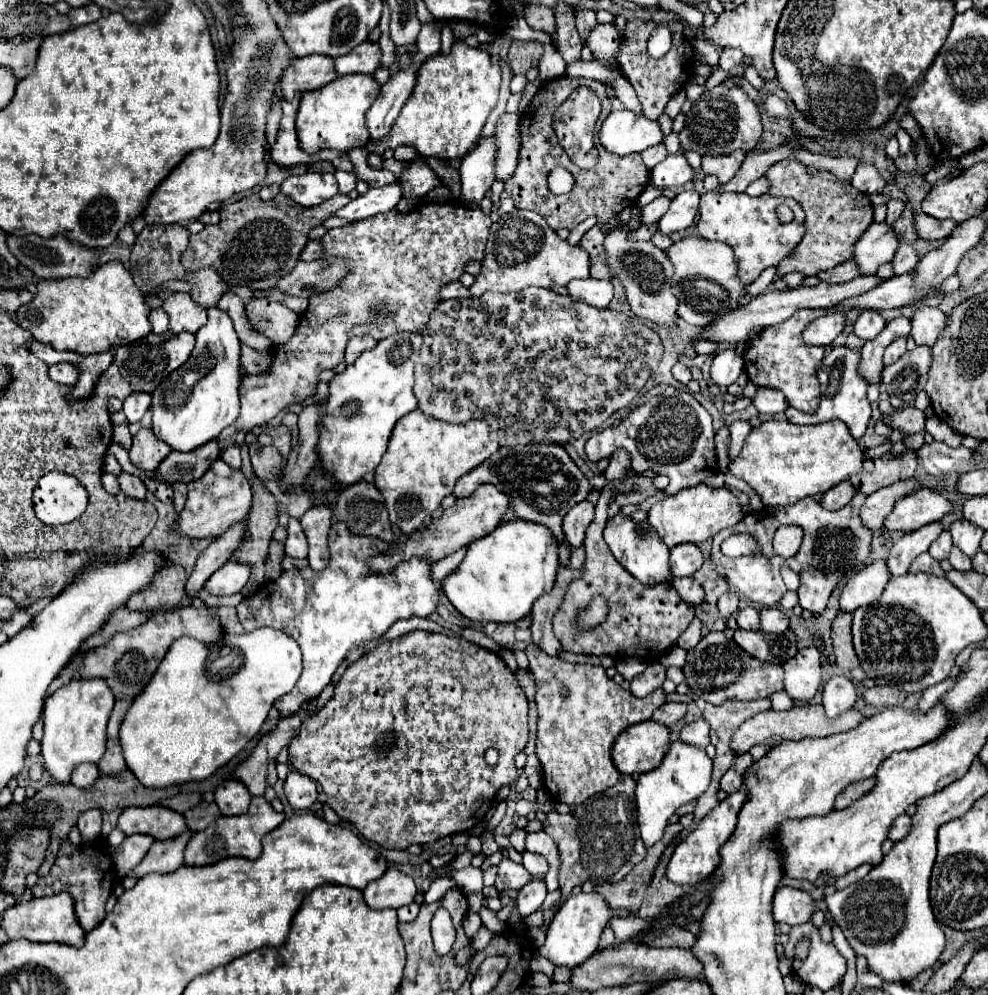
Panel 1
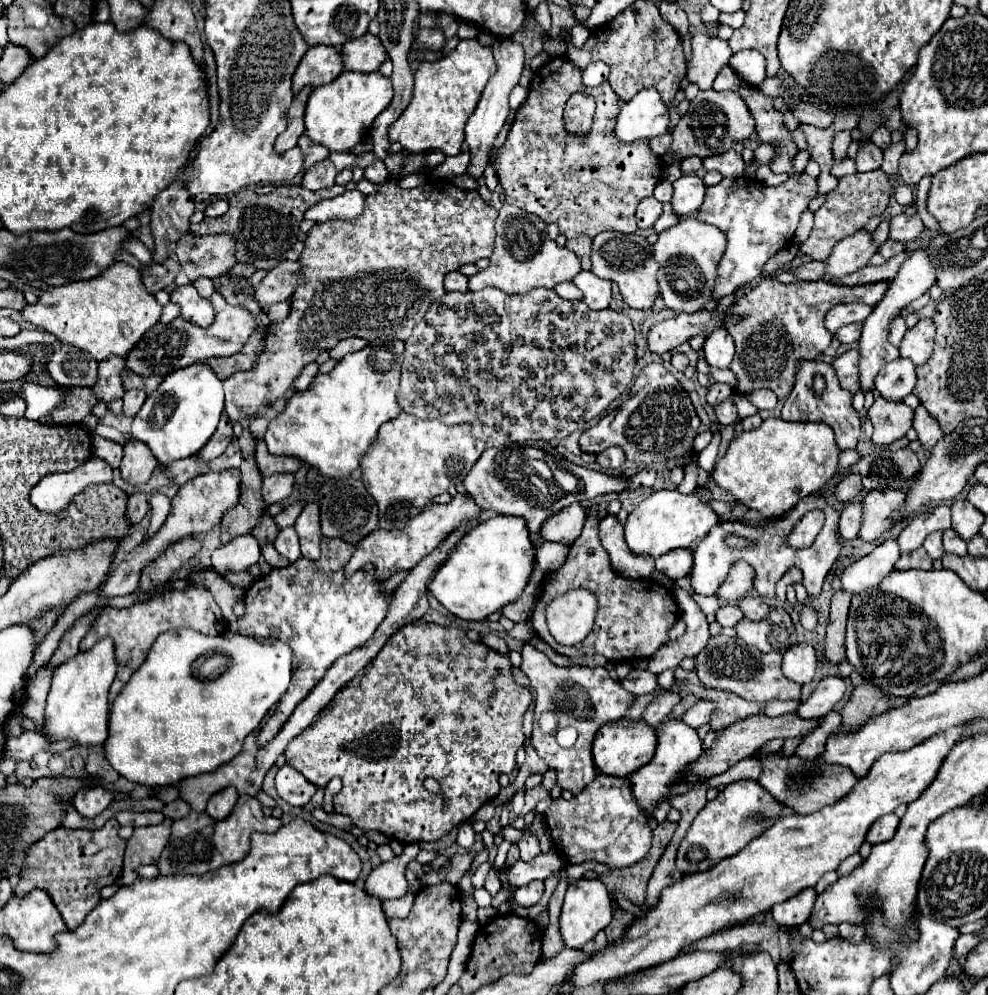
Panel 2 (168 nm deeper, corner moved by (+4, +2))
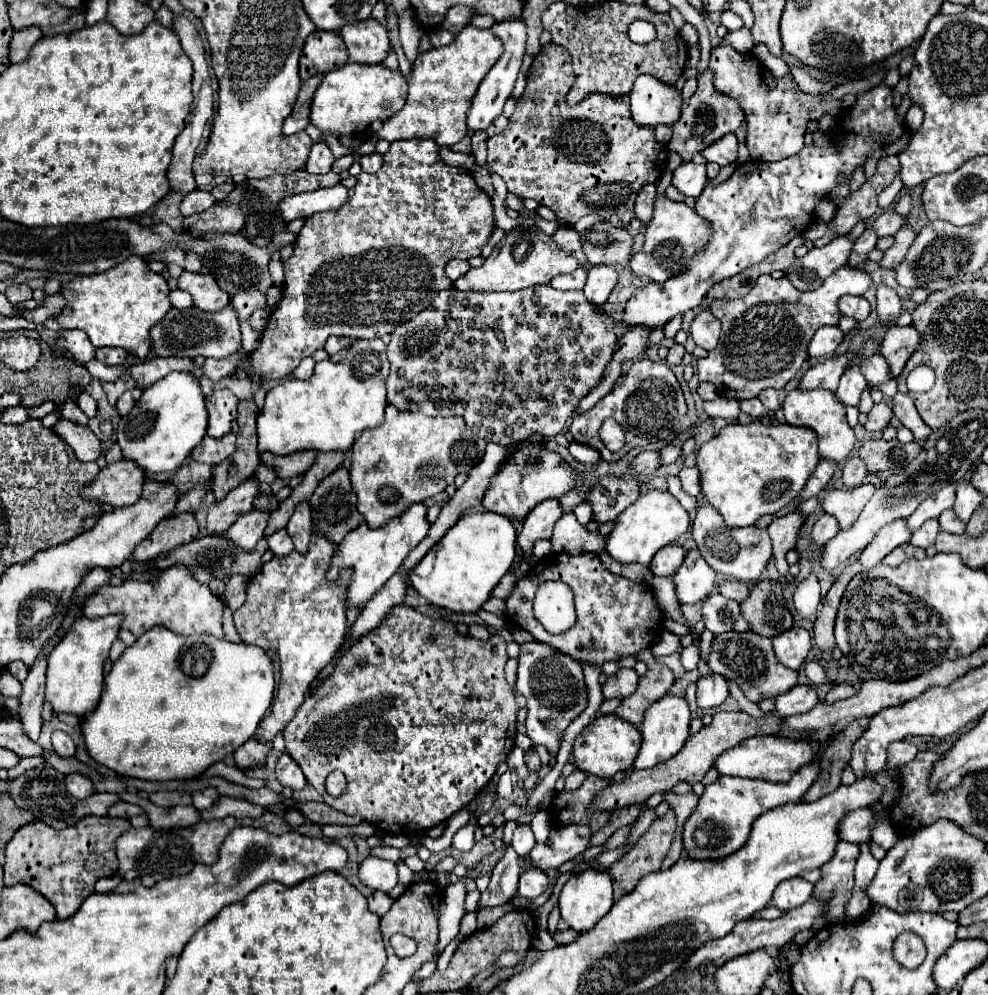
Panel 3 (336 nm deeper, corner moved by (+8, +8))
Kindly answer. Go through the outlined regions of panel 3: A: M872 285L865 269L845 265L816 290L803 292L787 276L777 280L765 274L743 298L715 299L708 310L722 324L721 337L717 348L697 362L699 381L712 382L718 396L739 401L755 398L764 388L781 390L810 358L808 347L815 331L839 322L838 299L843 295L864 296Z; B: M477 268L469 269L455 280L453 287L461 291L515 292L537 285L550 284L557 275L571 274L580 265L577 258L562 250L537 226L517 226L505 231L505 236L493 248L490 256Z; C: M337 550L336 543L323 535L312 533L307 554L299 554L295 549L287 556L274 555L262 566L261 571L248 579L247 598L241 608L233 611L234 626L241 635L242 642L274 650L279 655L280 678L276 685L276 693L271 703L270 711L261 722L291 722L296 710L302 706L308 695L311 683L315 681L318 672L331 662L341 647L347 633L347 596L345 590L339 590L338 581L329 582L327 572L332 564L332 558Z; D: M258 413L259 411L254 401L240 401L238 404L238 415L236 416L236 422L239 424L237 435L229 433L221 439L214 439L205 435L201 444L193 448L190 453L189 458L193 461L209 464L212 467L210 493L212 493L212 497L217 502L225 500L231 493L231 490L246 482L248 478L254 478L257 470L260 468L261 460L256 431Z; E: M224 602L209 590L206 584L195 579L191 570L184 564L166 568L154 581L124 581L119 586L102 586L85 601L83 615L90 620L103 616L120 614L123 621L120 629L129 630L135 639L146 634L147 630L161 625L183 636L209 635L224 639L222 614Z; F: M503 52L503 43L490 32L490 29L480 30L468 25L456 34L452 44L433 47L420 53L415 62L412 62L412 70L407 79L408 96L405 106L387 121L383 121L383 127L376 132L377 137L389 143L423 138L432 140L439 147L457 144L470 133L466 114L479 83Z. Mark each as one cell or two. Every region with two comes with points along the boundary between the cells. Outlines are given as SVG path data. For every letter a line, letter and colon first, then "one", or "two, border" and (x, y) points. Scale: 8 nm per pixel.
A: one
B: one
C: one
D: two, border (236, 435), (235, 449), (230, 456), (212, 467)
E: one
F: one

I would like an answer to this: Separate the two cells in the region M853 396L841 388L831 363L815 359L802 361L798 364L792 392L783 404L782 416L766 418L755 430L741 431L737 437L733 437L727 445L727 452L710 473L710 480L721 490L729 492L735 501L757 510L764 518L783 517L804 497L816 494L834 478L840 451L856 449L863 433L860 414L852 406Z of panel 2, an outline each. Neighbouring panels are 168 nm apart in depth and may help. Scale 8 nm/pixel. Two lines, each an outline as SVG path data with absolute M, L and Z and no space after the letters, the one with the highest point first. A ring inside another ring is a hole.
M815 359L802 361L798 364L792 392L783 404L781 417L786 422L823 423L834 432L839 451L854 450L863 433L860 414L852 406L853 396L854 394L841 388L831 363Z
M782 417L766 418L755 430L741 431L741 434L732 438L726 450L710 473L710 480L721 490L729 492L735 501L757 510L768 519L783 517L784 513L790 512L804 497L824 488L836 475L840 455L831 427L823 423L786 422Z

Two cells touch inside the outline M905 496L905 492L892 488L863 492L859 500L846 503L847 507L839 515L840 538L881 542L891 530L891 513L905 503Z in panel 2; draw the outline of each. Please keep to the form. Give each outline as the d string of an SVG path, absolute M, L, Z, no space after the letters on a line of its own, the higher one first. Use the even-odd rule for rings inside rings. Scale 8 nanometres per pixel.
M892 488L863 492L859 501L863 508L858 538L865 542L881 542L890 529L890 517L894 510L905 503L906 493Z
M859 500L854 501L854 503L846 503L846 506L845 510L839 515L839 536L844 540L854 540L854 538L858 538L863 508Z

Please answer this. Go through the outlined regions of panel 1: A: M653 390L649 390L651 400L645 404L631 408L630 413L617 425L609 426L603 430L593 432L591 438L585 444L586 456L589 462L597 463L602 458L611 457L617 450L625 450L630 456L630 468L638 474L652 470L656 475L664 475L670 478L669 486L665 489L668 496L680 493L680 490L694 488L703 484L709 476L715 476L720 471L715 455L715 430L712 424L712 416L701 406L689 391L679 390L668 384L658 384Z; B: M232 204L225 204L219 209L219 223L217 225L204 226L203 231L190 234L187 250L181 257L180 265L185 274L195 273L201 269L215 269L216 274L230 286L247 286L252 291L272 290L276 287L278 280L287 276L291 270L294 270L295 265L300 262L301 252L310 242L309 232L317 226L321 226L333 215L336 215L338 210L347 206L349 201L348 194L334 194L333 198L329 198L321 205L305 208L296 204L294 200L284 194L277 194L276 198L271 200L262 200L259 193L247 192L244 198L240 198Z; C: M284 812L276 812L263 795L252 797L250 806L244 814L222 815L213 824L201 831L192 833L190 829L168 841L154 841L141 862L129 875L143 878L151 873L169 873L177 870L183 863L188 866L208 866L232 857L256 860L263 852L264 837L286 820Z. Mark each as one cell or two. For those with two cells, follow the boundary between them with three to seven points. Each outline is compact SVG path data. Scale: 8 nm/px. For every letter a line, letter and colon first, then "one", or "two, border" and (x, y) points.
A: one
B: one
C: two, border (192, 833), (186, 841), (183, 850), (184, 862)

